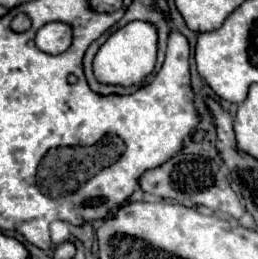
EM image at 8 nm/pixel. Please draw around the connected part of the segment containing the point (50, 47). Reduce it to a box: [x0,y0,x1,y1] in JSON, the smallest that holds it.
[37,22,71,54]

